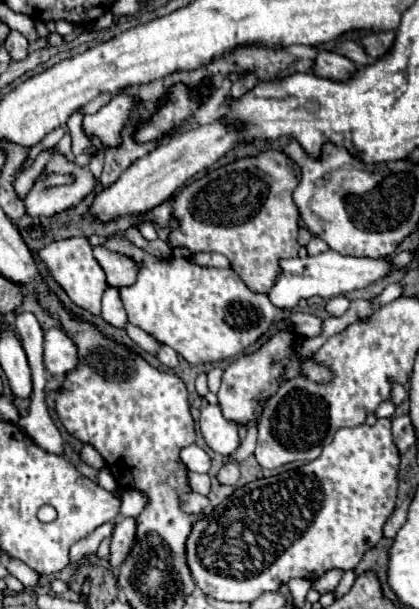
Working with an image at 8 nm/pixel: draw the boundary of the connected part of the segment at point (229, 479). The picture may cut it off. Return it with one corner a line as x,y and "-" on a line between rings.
225,464
219,474
217,474
217,480
221,484
235,484
239,480
239,466
237,464

